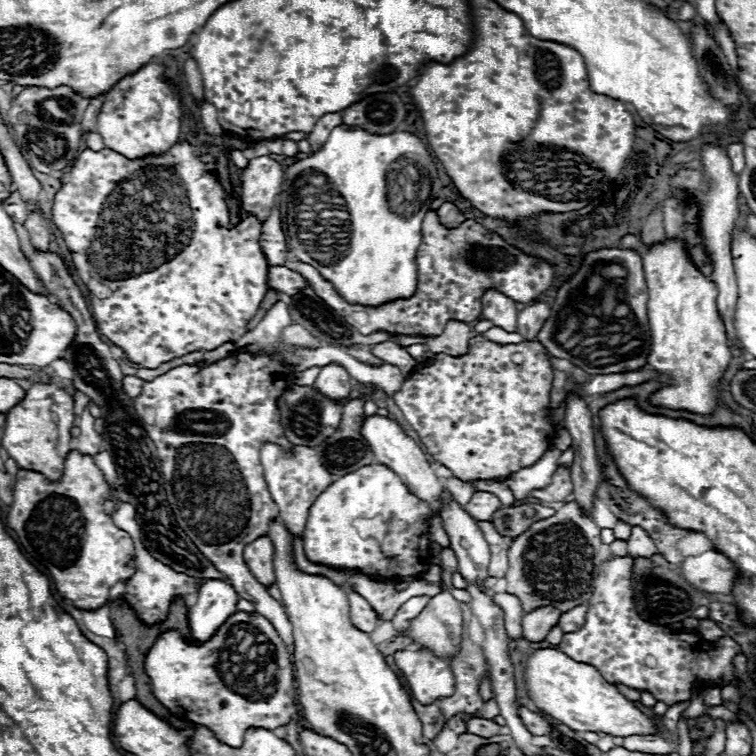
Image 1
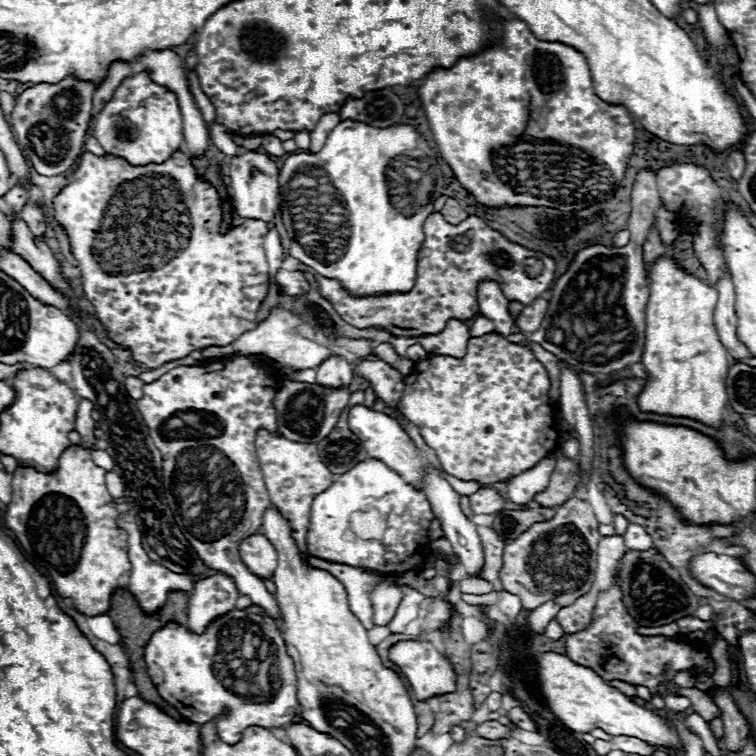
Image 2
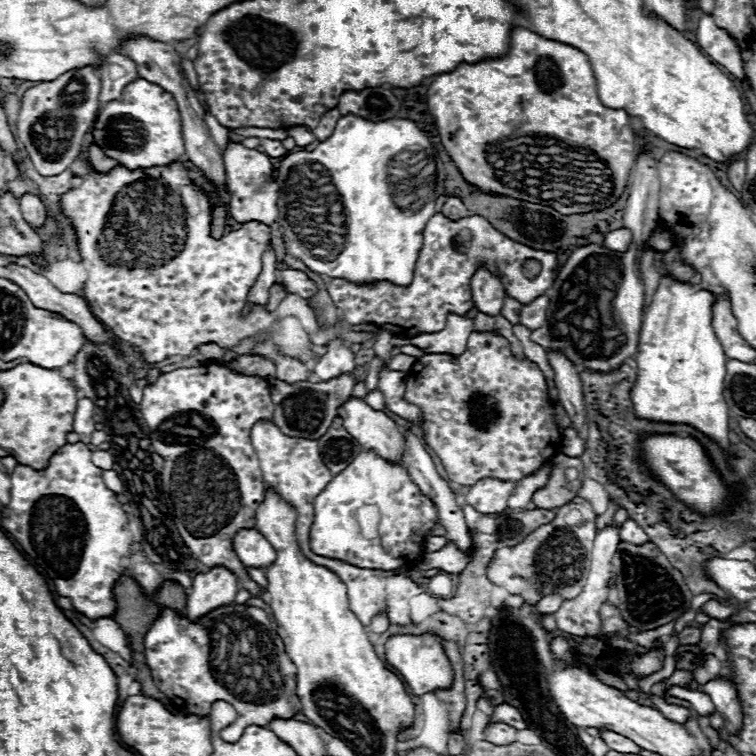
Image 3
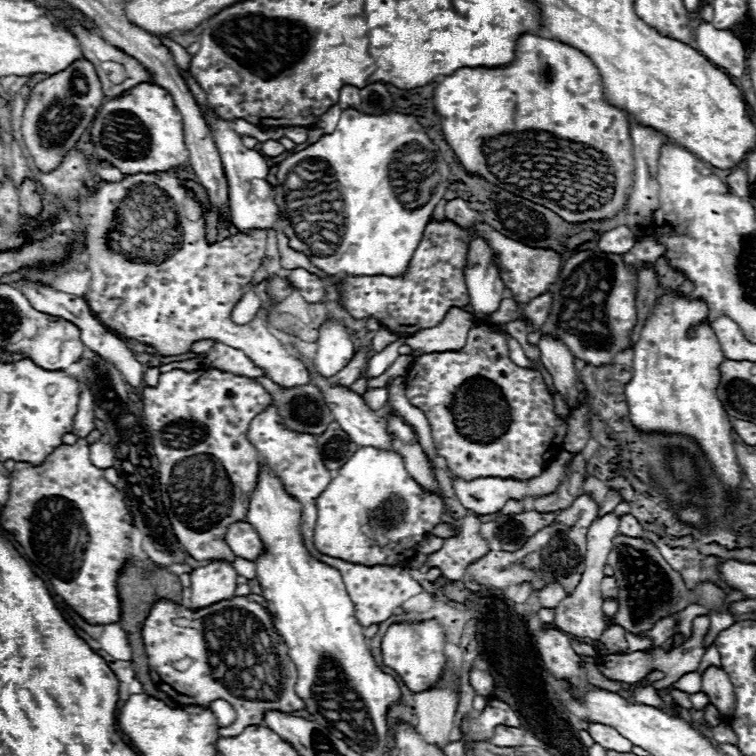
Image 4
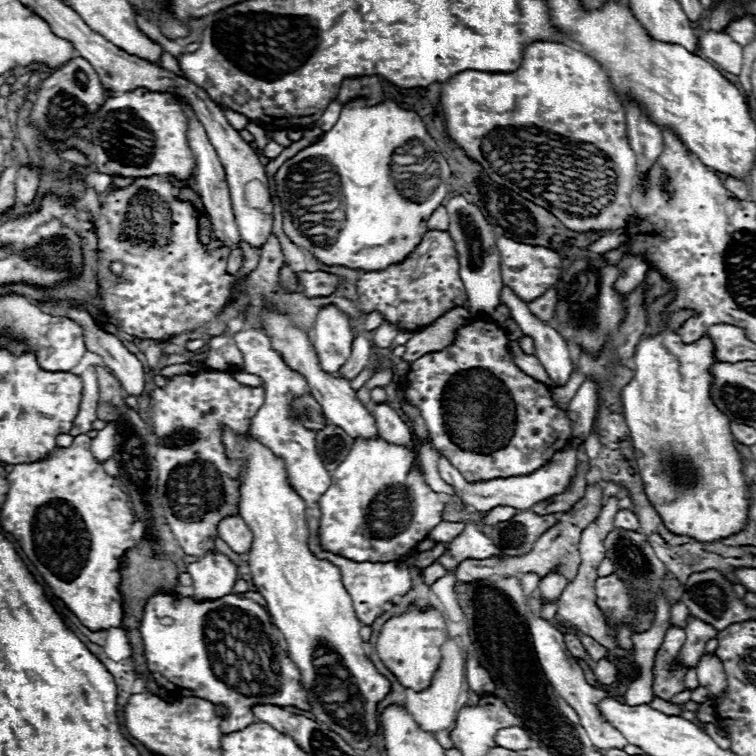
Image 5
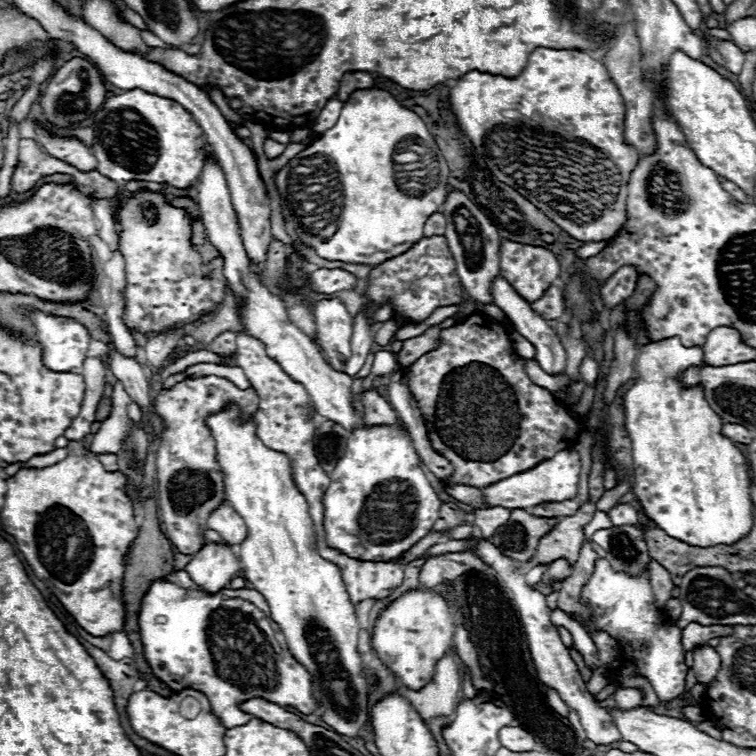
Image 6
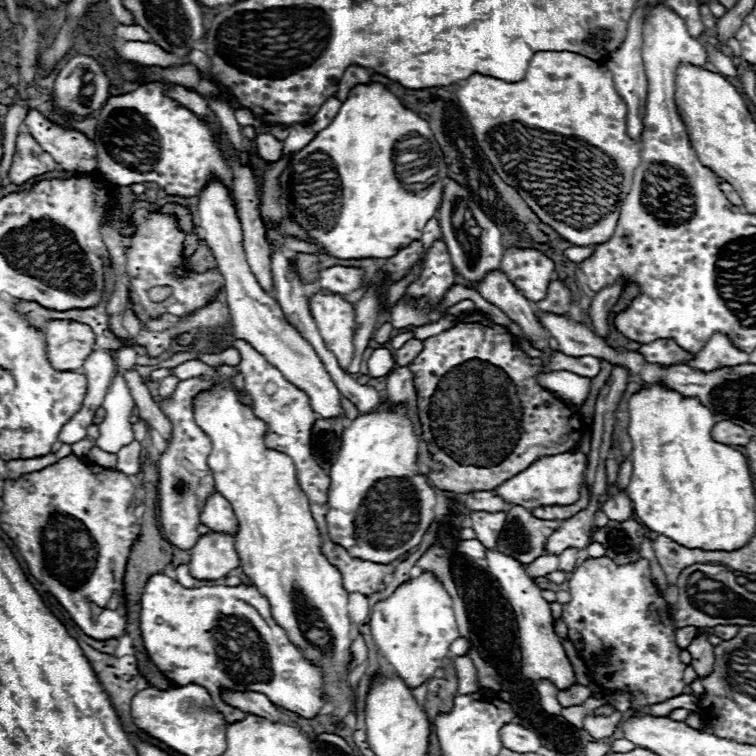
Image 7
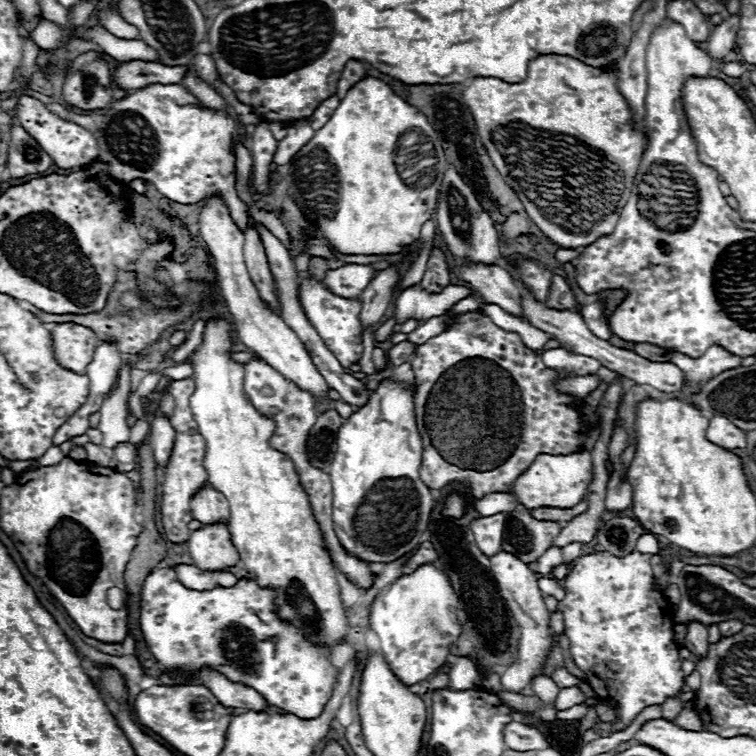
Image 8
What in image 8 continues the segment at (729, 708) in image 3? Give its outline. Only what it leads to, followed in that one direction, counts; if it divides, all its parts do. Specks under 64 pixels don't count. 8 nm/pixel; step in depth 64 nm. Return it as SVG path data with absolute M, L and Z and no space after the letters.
M686 622L684 626L686 626L684 646L692 652L692 660L698 662L708 650L708 640L706 640L708 630L706 630L706 626L702 622Z

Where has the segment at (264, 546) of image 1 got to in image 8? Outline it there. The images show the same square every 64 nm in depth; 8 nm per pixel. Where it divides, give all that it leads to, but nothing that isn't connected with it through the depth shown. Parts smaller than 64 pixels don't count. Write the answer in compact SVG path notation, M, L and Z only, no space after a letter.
M208 482L200 488L200 492L196 492L190 500L190 510L192 516L196 520L200 520L202 524L210 524L210 522L218 522L218 520L226 520L228 518L228 502L226 498L216 492Z

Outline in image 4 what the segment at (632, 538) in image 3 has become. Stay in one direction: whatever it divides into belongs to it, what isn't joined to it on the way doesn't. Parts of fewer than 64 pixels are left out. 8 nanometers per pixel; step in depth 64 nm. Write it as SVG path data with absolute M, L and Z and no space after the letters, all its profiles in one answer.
M624 514L620 518L618 532L620 534L630 534L630 536L642 536L642 526L640 526L640 522L632 514Z

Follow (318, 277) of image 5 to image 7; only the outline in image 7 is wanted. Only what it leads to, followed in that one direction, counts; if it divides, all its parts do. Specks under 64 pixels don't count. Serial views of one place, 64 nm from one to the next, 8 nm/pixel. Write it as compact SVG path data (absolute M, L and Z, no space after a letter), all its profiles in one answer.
M334 266L334 268L326 268L320 272L318 284L322 286L322 290L326 292L334 292L334 294L350 294L358 288L362 288L364 284L364 270L354 268L354 266Z

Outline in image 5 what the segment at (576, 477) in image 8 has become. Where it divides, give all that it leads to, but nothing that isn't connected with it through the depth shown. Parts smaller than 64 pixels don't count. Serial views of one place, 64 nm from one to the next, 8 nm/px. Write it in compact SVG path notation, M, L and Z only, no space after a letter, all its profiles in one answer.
M564 448L560 452L556 452L542 468L538 468L532 474L526 476L510 476L510 478L496 478L490 482L476 482L476 484L468 484L460 472L444 458L440 456L438 460L438 474L440 478L454 486L460 500L466 506L474 506L478 512L488 512L496 506L512 506L516 510L528 510L530 506L534 506L534 502L542 502L546 498L564 494L568 490L568 486L572 484L572 480L576 478L576 468L578 468L578 460L576 460L576 448Z

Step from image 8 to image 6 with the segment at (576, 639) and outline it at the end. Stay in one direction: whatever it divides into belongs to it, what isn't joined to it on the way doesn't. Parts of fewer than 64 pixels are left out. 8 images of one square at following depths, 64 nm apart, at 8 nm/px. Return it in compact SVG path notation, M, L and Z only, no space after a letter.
M600 558L600 560L596 560L594 572L590 574L588 582L584 584L584 588L580 592L580 600L590 606L592 618L590 620L584 620L582 616L572 616L572 618L578 620L588 630L588 634L602 630L610 638L630 644L632 646L632 664L636 666L636 674L650 682L650 686L656 692L660 702L666 702L666 700L682 696L682 692L686 690L686 682L684 680L686 680L686 670L688 670L688 666L684 664L684 648L682 648L682 642L680 642L680 632L682 630L678 626L674 626L666 618L666 614L662 610L656 608L654 592L652 592L652 586L648 582L648 574L646 572L642 572L638 576L626 574L626 572L616 572L616 570L612 570L608 560Z

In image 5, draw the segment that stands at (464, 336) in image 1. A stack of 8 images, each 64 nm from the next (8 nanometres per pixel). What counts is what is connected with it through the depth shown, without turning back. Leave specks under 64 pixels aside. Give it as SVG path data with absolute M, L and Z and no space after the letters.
M452 308L448 314L444 314L442 318L438 318L436 322L432 322L430 326L426 326L424 330L416 332L404 344L406 352L402 354L402 360L408 362L408 364L412 364L422 354L446 348L452 342L452 338L454 338L454 330L458 330L464 324L468 324L470 316L472 314L468 310L464 310L464 308Z

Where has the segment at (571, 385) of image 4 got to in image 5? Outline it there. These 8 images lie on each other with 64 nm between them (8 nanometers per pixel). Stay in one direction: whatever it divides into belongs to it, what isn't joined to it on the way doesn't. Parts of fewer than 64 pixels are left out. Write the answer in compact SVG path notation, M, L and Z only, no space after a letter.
M502 286L500 290L500 304L508 306L512 320L518 324L524 336L530 336L534 340L534 346L536 346L534 356L540 360L548 376L558 386L566 384L572 374L574 364L572 364L564 338L554 328L550 328L546 322L534 318L534 314L530 314L528 310L528 304L520 300L508 286Z

